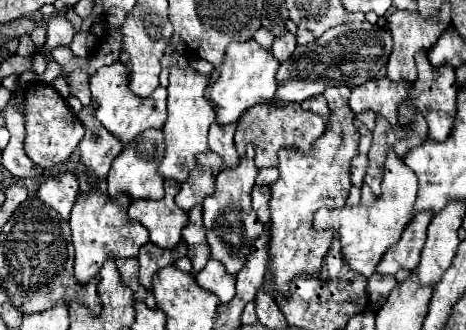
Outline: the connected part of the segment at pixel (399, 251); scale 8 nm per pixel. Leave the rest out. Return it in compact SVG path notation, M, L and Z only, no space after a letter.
M419 213L415 221L407 225L407 229L403 231L403 237L395 245L391 245L391 249L387 249L375 273L395 275L401 269L413 271L419 265L419 255L425 243L425 231L427 231L429 221L431 221L431 213Z

